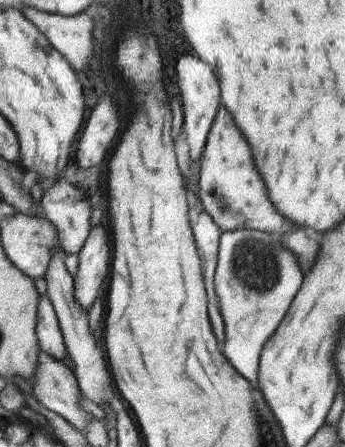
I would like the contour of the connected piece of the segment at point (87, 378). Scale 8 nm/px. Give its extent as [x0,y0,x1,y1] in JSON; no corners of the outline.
[43,248,121,411]

